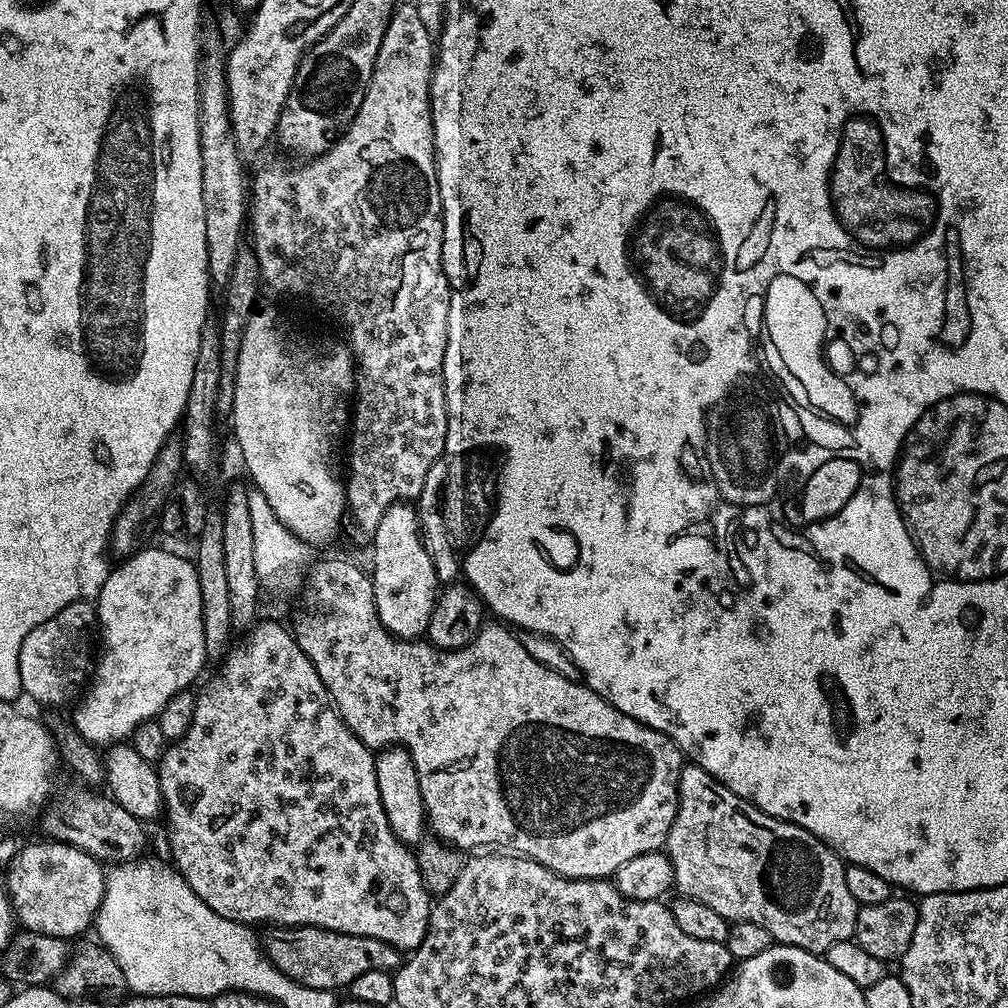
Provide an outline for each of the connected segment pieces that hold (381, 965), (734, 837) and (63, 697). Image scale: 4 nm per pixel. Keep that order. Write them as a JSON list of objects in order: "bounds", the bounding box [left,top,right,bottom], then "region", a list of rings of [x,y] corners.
[{"bounds":[262,926,402,990],"region":[[[272,926],[265,932],[268,933],[263,933],[262,947],[270,962],[274,962],[274,966],[278,966],[282,974],[294,978],[294,982],[302,982],[302,986],[329,990],[347,989],[354,978],[361,974],[367,974],[370,970],[395,973],[402,963],[401,949],[378,938],[342,934],[314,926]]]},{"bounds":[666,763,856,953],"region":[[[685,763],[678,786],[680,801],[666,851],[674,866],[674,888],[681,897],[697,900],[718,910],[730,922],[749,920],[770,930],[778,944],[798,946],[807,952],[827,953],[834,942],[846,942],[856,935],[854,894],[846,887],[845,861],[814,834],[788,820],[779,820],[755,808],[749,800],[734,794],[706,770]]]},{"bounds":[18,600,97,706],"region":[[[79,600],[66,606],[66,610],[58,610],[54,618],[30,630],[30,634],[26,634],[26,642],[22,642],[22,650],[18,658],[23,695],[33,696],[40,704],[52,704],[48,706],[68,703],[71,705],[81,695],[89,679],[90,669],[94,664],[92,632],[94,636],[97,628],[95,603]]]}]

